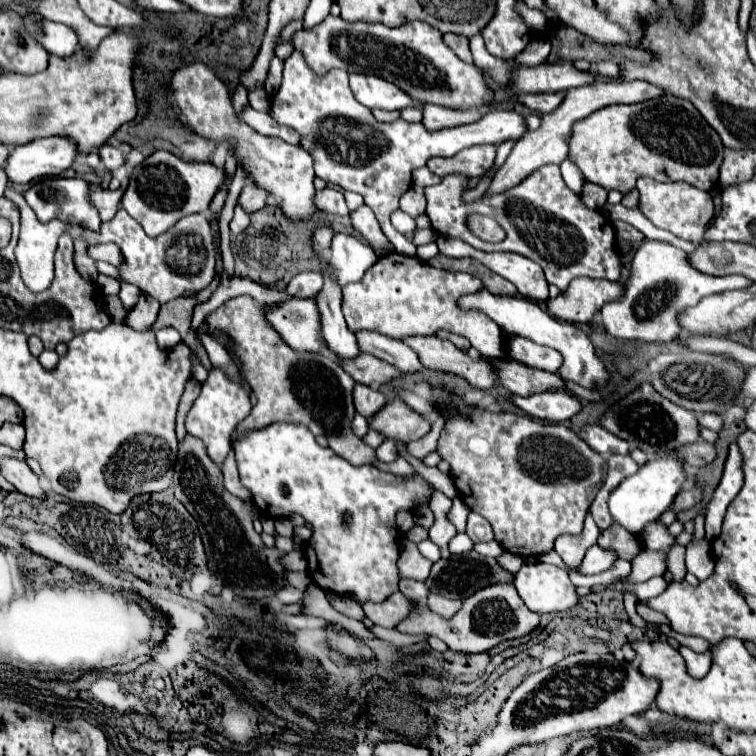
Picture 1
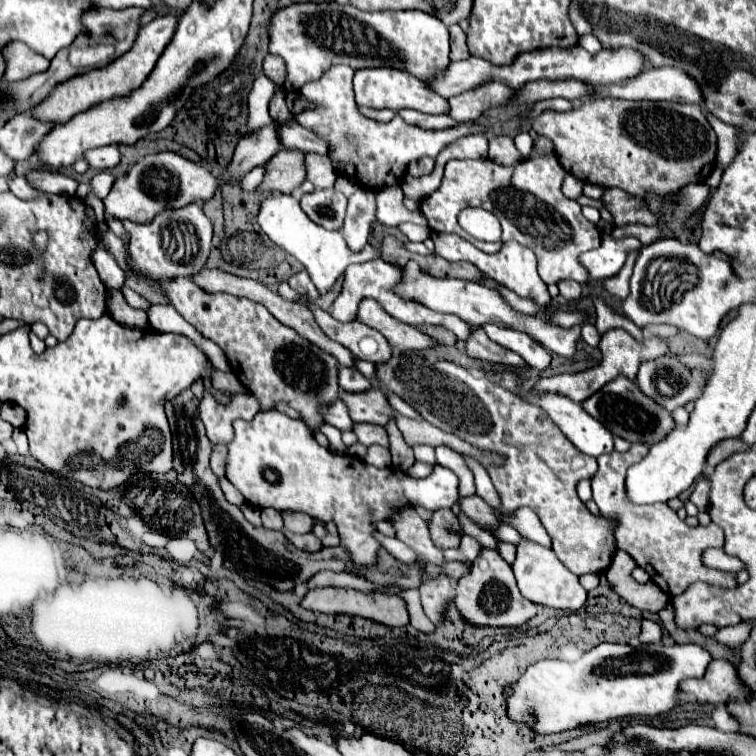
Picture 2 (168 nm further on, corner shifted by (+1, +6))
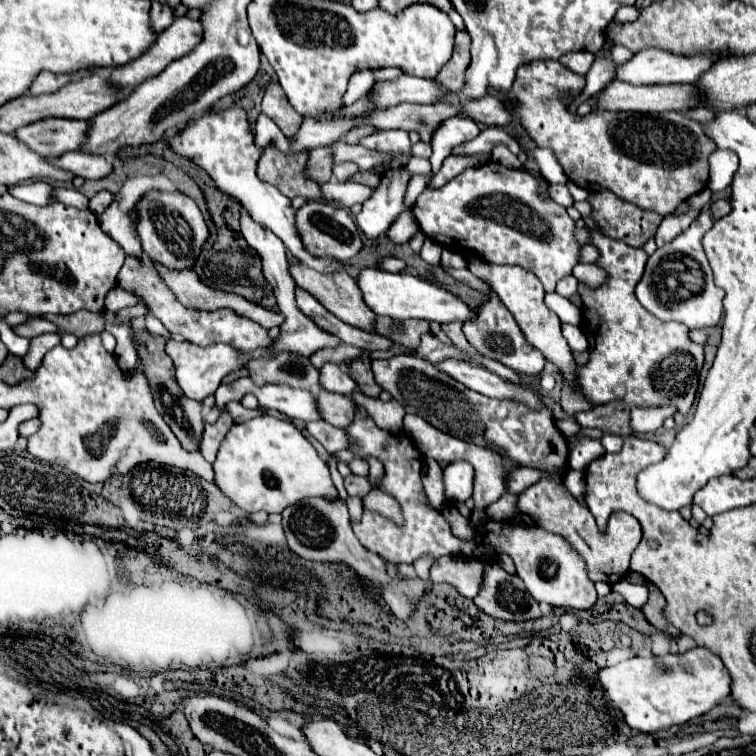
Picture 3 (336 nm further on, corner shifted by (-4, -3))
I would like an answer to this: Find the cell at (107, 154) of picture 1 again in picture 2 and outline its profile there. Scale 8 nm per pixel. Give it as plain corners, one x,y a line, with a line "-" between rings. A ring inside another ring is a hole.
108,145
108,147
96,147
84,153
84,161
88,163
88,167
98,169
98,171
106,171
110,167
116,167
120,163
120,153
116,145

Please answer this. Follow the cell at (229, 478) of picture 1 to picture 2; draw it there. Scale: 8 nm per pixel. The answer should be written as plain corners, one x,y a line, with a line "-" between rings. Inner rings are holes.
218,443
212,447
212,457
210,457
210,465
216,477
224,477
224,461
226,461
226,445

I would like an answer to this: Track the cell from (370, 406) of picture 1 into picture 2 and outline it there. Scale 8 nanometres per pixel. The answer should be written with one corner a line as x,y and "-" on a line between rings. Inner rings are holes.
338,365
338,383
342,385
344,391
350,391
350,393
368,391
372,387
372,383
360,371
344,365

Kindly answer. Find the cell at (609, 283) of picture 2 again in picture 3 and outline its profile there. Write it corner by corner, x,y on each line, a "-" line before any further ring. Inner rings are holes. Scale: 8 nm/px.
593,234
593,244
601,250
597,264
609,274
607,282
597,290
579,286
583,298
581,330
589,340
589,362
579,368
575,390
591,404
623,400
629,406
671,404
687,414
695,402
699,372
703,366
703,346
693,344
687,336
689,328
679,322
659,322
635,298
635,286
643,276
647,254
643,248

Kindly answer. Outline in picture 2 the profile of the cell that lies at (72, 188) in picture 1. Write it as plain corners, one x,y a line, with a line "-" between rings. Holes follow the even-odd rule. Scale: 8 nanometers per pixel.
10,177
10,179
8,179
8,187
10,187
10,191
12,191
16,197
20,197
20,199
34,199
34,197
42,195
42,193
34,191
34,189
26,183
24,177

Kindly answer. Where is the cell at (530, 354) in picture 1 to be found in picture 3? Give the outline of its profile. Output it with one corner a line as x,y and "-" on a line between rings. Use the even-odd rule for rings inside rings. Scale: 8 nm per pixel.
491,292
491,300
479,308
479,318
475,322
465,322
463,324
463,332
467,336
467,340
479,350
479,354
491,358
491,360
497,360
517,372
523,372
523,374
529,374
529,376
535,376
535,374
541,374
543,368
545,368
545,356
535,348
531,346
527,340
525,340
525,334
523,330
517,326
515,318
511,316
511,312
501,304
501,300
497,298
495,292

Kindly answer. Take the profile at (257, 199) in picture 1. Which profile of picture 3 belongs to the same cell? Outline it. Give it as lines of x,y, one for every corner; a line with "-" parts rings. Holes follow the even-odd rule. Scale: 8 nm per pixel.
315,148
315,150
309,152
307,166
305,166
305,176
309,180
315,180
317,184
327,182
331,178
331,168
333,168
331,150
327,150
327,148

